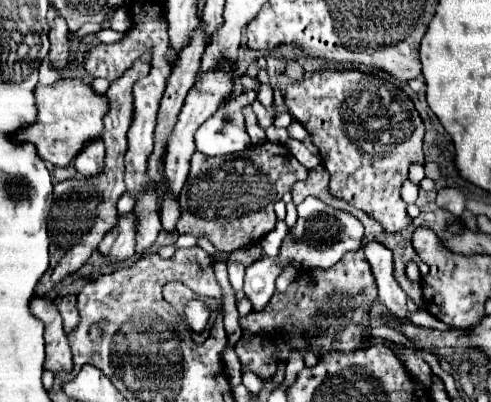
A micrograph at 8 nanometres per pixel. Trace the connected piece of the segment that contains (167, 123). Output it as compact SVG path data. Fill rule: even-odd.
M200 22L196 34L192 36L192 42L190 42L182 52L180 52L180 60L178 60L176 68L172 70L172 74L170 74L170 78L168 78L168 86L166 86L164 96L162 96L162 102L160 102L160 110L158 110L158 126L156 126L156 132L154 132L154 142L156 142L156 144L154 144L154 152L152 152L150 160L148 160L148 174L150 174L150 178L152 178L154 182L160 180L160 174L158 174L158 162L160 162L160 158L162 158L164 148L166 148L168 136L170 136L174 124L176 124L178 110L182 108L182 102L184 102L184 98L186 98L190 86L194 84L194 78L200 74L200 58L202 58L202 50L204 50L204 48L206 48L206 44L204 44L202 22Z

